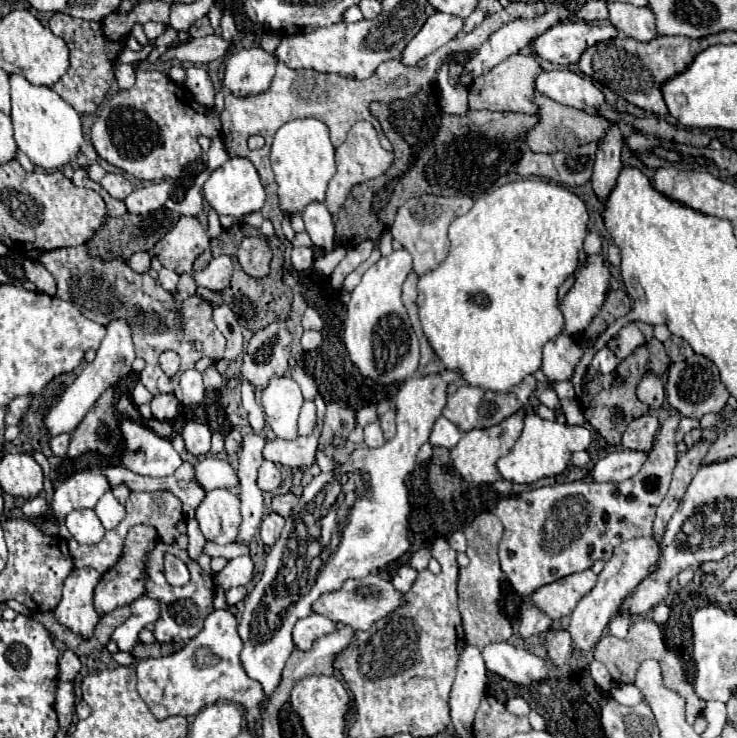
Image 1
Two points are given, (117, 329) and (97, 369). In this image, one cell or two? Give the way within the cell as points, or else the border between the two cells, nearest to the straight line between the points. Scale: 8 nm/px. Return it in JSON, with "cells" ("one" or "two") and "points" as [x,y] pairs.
{"cells":"one","points":[[107,348]]}

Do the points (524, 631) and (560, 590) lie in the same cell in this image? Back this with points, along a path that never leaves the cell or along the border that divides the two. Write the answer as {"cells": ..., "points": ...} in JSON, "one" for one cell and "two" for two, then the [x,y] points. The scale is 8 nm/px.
{"cells":"two","points":[[526,602],[530,604],[530,606],[539,608],[539,611],[542,611],[545,615],[547,615],[547,617],[550,617],[554,624]]}

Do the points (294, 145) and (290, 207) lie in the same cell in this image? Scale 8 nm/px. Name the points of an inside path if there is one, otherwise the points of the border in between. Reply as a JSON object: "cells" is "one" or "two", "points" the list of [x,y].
{"cells":"one","points":[[291,186]]}

